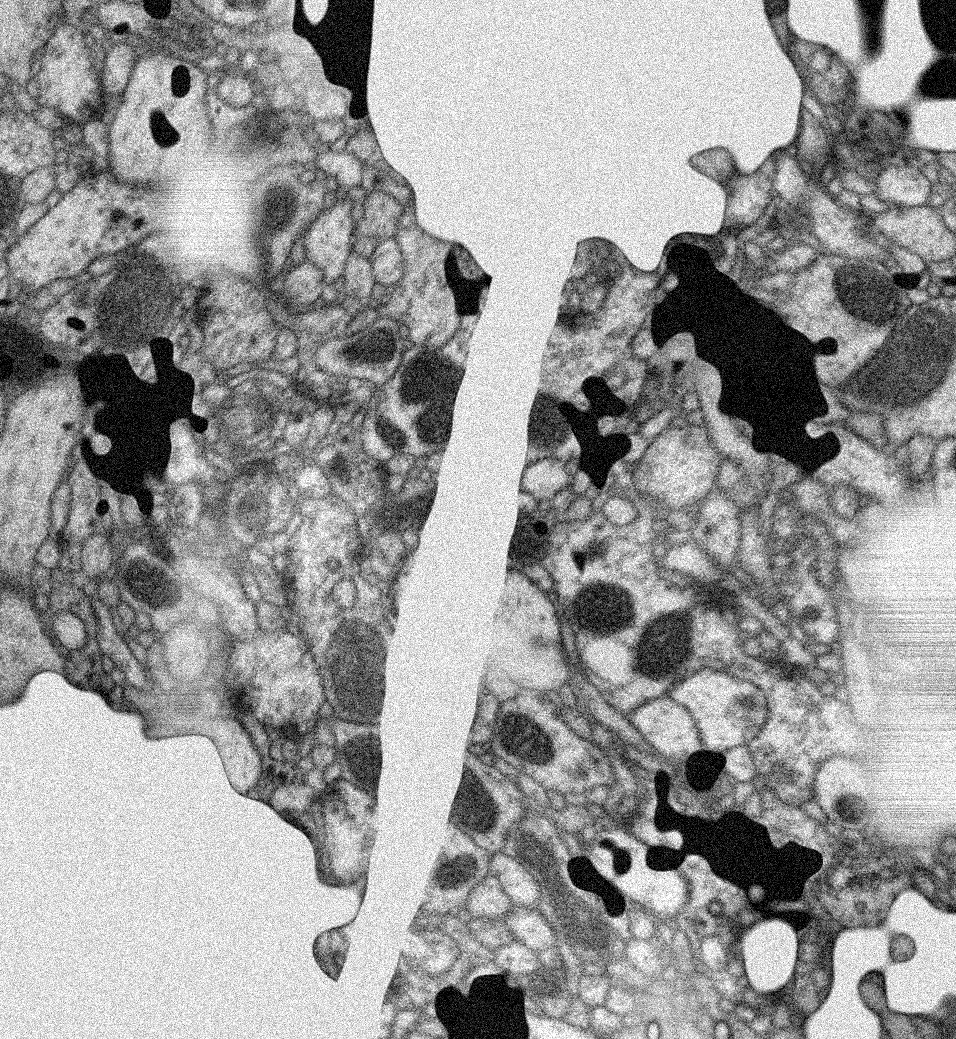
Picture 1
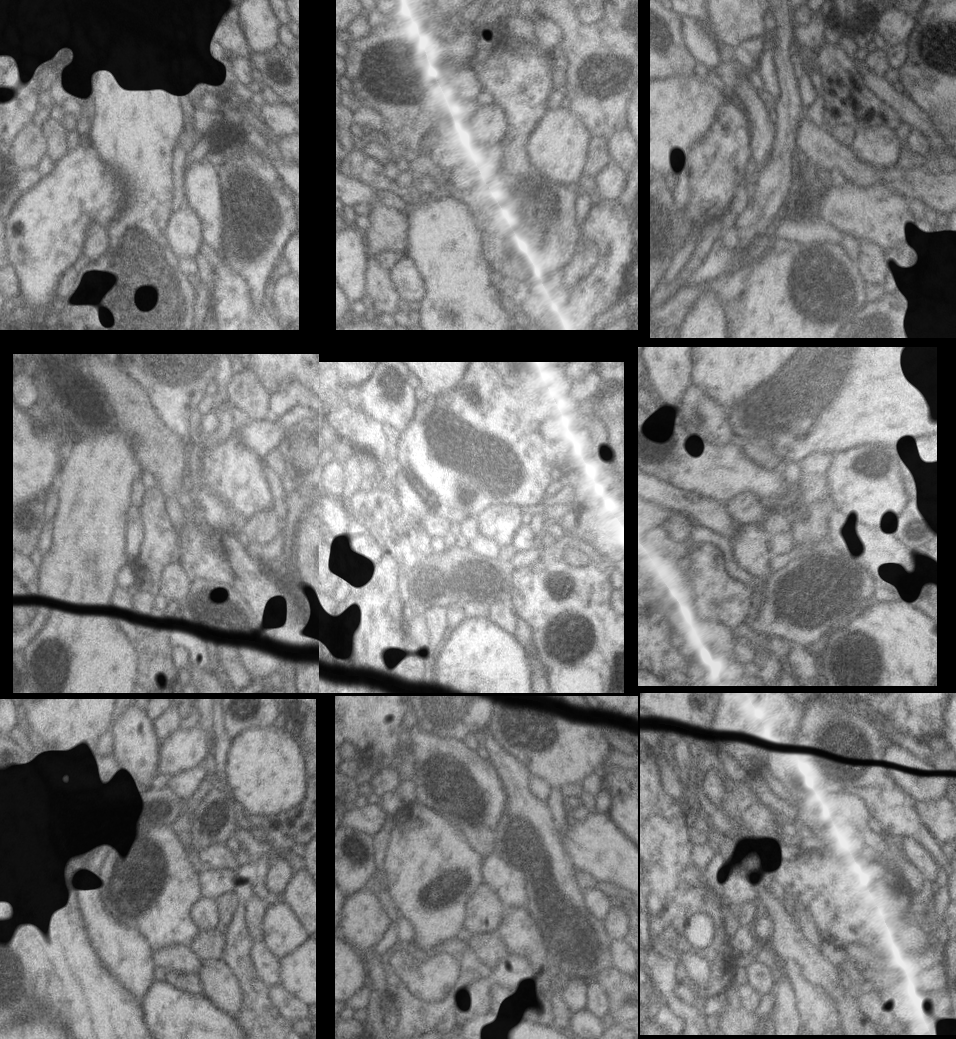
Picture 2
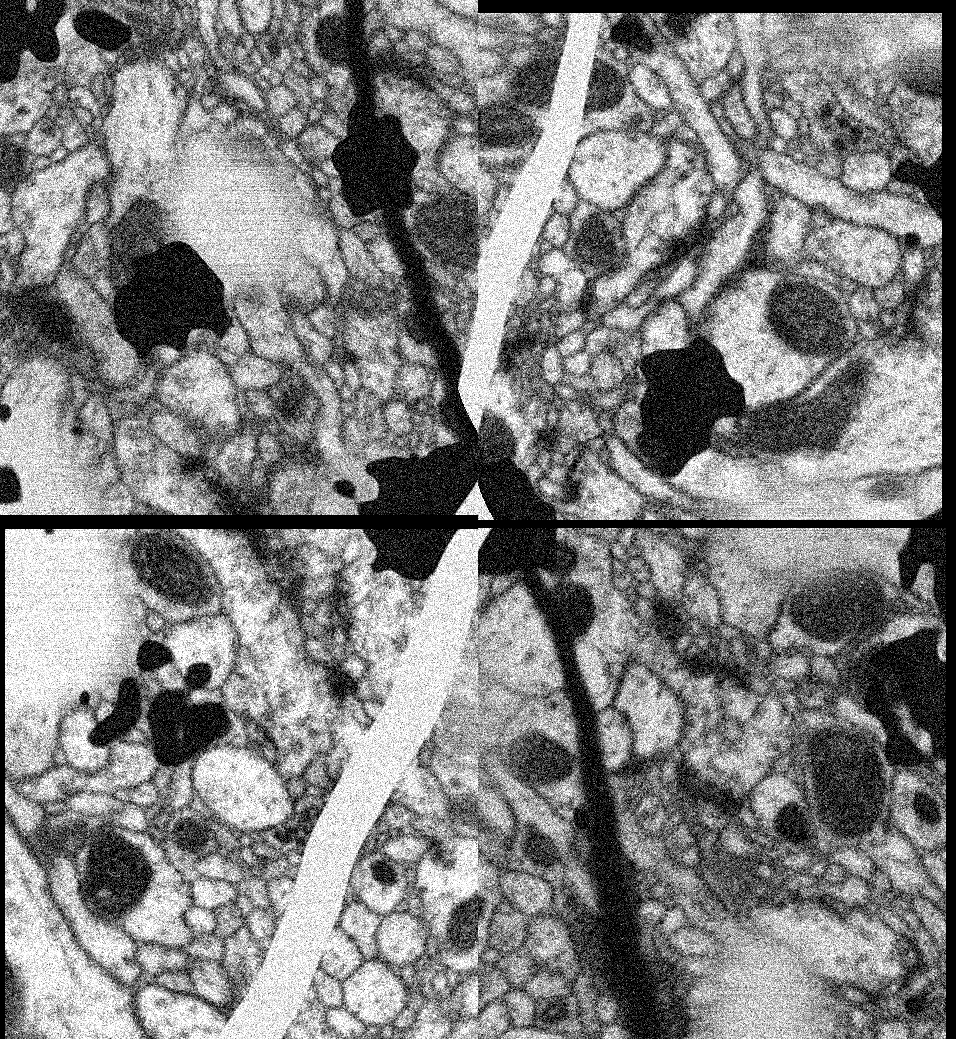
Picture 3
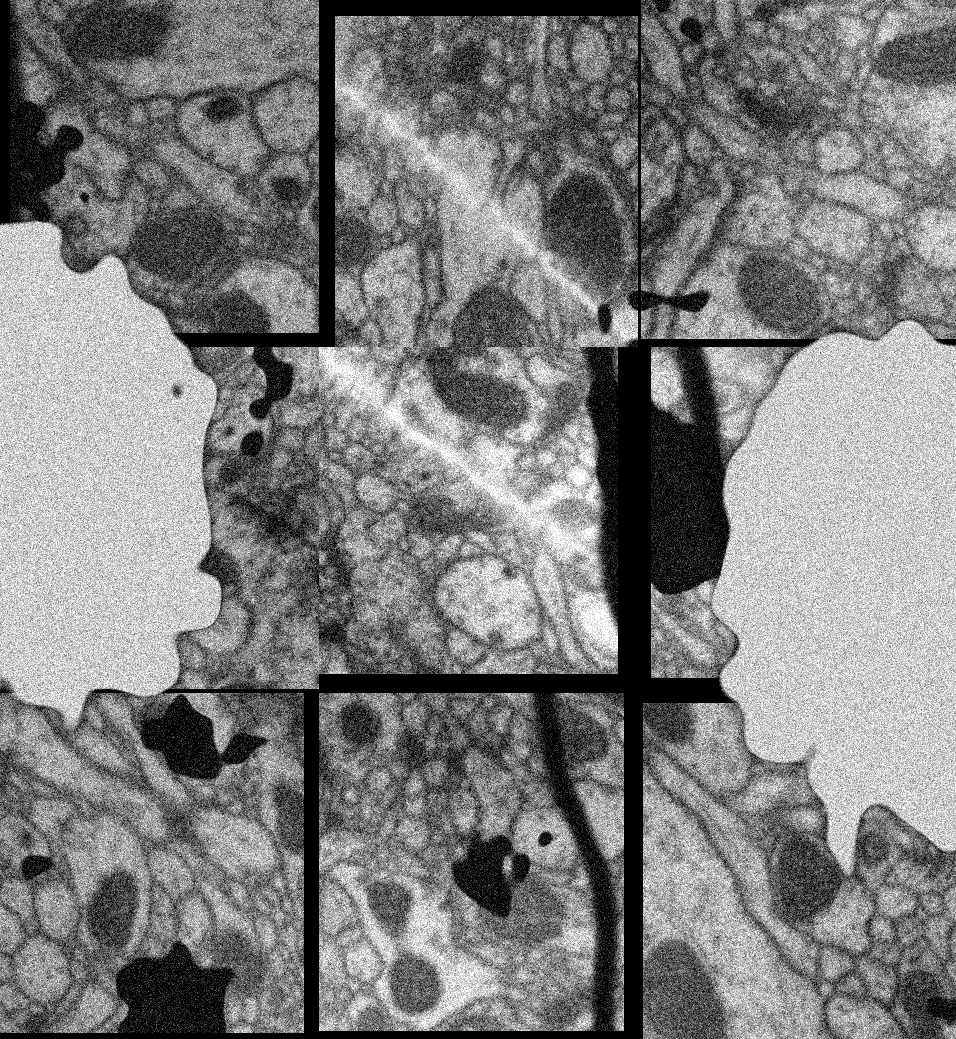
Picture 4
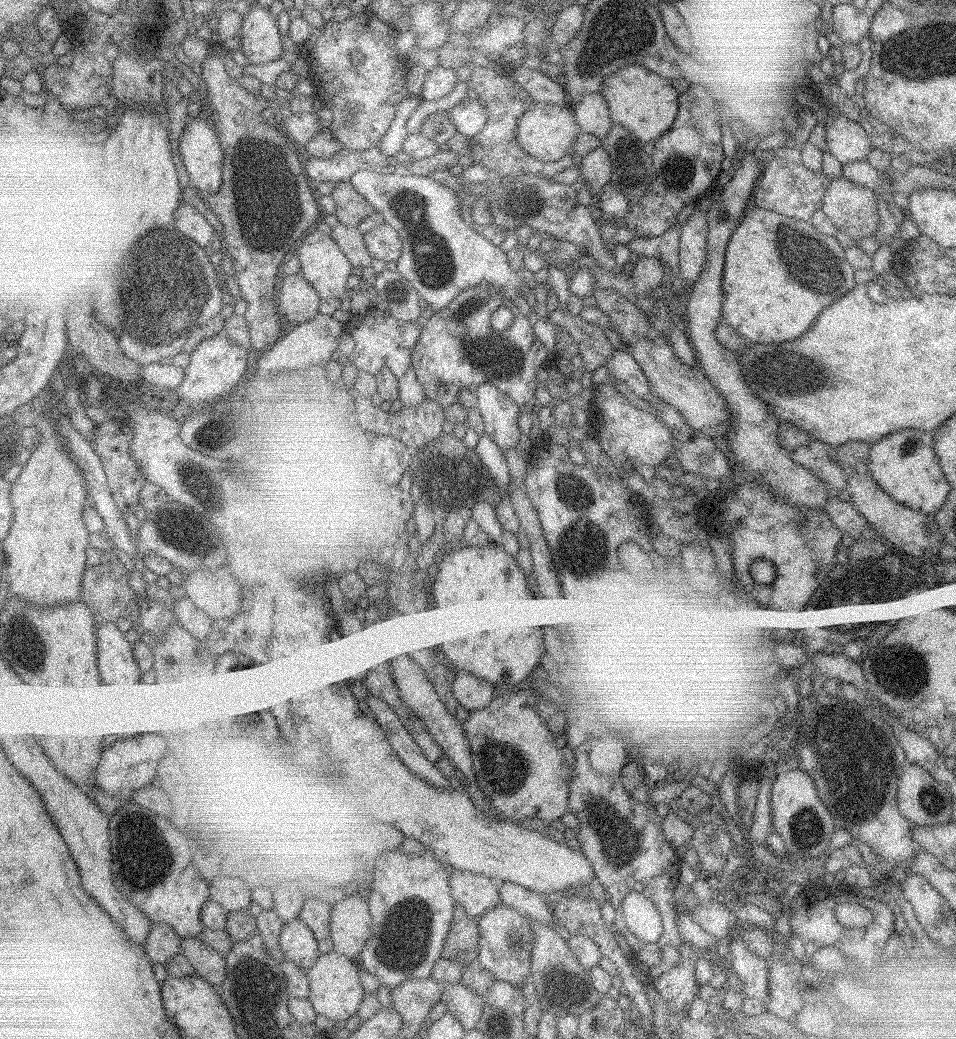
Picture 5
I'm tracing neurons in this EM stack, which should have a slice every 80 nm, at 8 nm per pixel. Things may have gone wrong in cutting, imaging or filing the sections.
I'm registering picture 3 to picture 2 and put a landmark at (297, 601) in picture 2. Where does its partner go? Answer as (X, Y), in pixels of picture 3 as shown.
(267, 561)

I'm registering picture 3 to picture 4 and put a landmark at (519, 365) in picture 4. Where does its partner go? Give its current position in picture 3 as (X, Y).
(503, 401)

